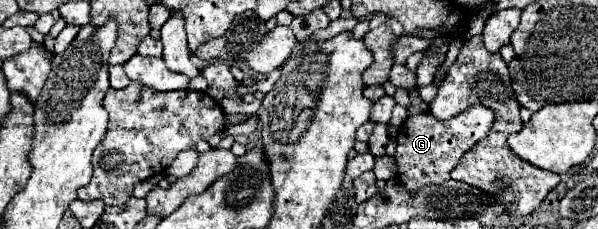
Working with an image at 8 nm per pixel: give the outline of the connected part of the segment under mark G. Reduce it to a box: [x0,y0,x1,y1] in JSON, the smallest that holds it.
[394,104,494,192]

